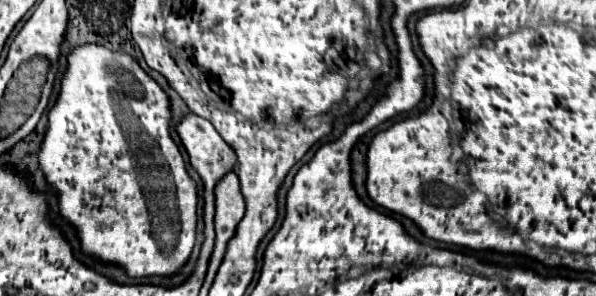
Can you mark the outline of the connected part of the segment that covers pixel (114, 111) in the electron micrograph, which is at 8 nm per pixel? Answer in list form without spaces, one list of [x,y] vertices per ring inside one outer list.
[[[88,44],[88,46],[80,46],[74,48],[72,54],[68,56],[68,70],[62,78],[62,90],[58,96],[58,102],[54,104],[54,108],[48,114],[48,130],[40,148],[40,168],[46,176],[46,180],[50,184],[56,186],[58,196],[60,196],[60,214],[76,226],[80,242],[82,242],[82,250],[86,254],[98,256],[104,262],[114,262],[126,268],[128,276],[132,278],[142,278],[142,276],[172,276],[176,274],[184,262],[188,260],[192,246],[194,246],[194,228],[196,228],[196,204],[198,204],[198,196],[196,196],[196,182],[188,176],[186,168],[184,168],[184,160],[182,154],[178,150],[178,146],[172,142],[170,138],[170,110],[168,110],[168,96],[164,94],[164,90],[140,68],[140,64],[122,52],[112,52],[104,46],[98,44]]]

